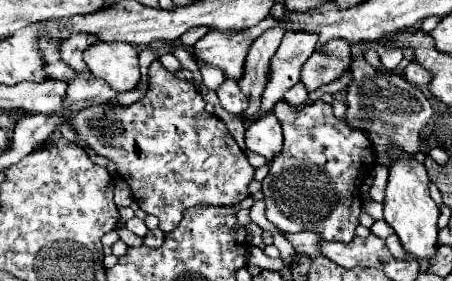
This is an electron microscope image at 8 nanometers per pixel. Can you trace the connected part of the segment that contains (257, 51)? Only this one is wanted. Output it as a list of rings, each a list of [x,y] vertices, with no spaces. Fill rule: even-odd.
[[[272,27],[270,31],[262,33],[250,47],[250,53],[246,57],[244,77],[238,81],[240,91],[248,97],[248,109],[240,115],[240,119],[256,121],[256,115],[260,111],[260,95],[264,93],[264,83],[268,79],[268,63],[272,55],[276,53],[280,41],[282,41],[282,27]]]

